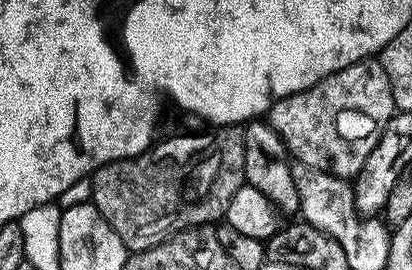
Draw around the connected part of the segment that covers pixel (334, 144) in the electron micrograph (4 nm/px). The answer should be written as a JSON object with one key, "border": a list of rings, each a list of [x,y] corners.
{"border":[[[368,59],[330,73],[307,89],[278,98],[269,110],[269,118],[276,135],[287,144],[286,152],[296,162],[299,160],[300,166],[354,179],[396,112],[389,75],[385,75],[378,59]]]}

